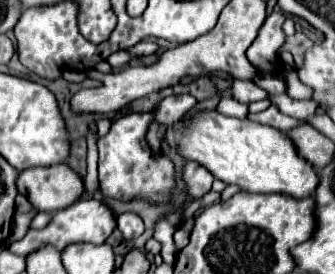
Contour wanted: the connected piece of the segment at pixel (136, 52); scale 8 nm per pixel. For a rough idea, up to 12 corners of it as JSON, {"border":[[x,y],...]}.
{"border":[[141,41],[127,51],[134,56],[154,54],[159,46]]}

